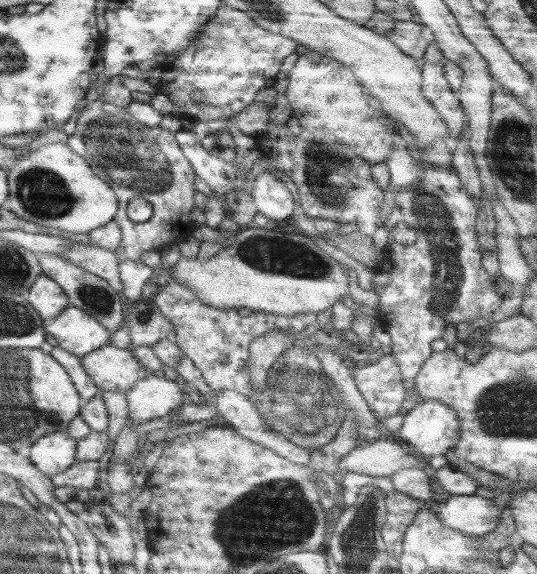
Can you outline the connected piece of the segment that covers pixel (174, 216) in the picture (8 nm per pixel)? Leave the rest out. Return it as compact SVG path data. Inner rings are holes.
M95 100L90 106L82 107L82 116L78 117L77 124L76 132L68 137L68 146L94 168L96 176L108 182L116 195L117 213L113 220L121 228L121 242L114 249L114 254L119 263L140 260L145 252L186 241L198 226L190 217L190 212L196 207L196 175L176 142L175 133L161 127L144 126L124 107L104 100ZM128 148L134 148L134 152L128 152ZM128 154L136 158L132 160ZM132 170L138 170L138 174ZM136 197L144 198L153 208L150 219L140 224L134 224L126 215L127 204Z

